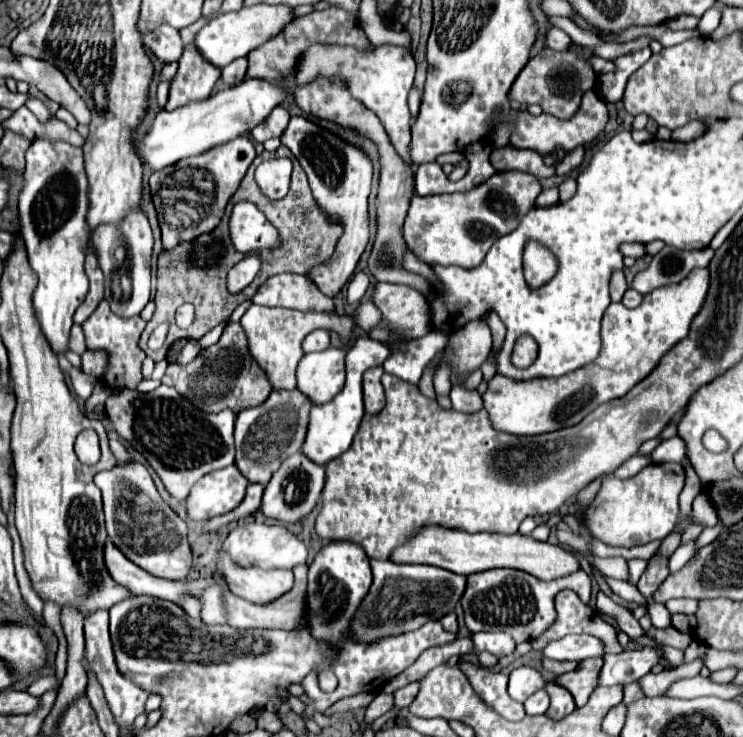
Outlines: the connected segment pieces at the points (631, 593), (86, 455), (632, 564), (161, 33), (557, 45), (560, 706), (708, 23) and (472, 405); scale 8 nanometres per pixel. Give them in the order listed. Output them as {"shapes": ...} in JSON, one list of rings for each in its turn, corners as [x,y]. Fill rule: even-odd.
{"shapes":[[[[605,577],[604,579],[612,589],[613,593],[622,598],[625,601],[636,602],[646,609],[648,607],[646,599],[640,594],[636,586],[632,586],[626,581],[617,580],[610,577]]],[[[82,431],[76,439],[76,455],[80,462],[95,465],[101,456],[99,439],[94,431]]],[[[630,559],[628,561],[628,567],[630,567],[630,583],[638,583],[640,575],[646,569],[646,565],[648,565],[648,561],[644,561],[644,559]]],[[[162,23],[160,27],[156,27],[154,31],[144,35],[144,45],[164,63],[172,63],[178,61],[182,55],[182,41],[180,41],[180,33]]],[[[550,27],[546,33],[546,47],[554,49],[554,51],[564,51],[568,49],[568,45],[572,43],[572,39],[558,27]]],[[[548,681],[546,683],[546,691],[550,695],[550,707],[546,711],[546,715],[550,719],[562,719],[562,717],[570,715],[576,709],[574,697],[570,695],[570,691],[560,687],[556,681]]],[[[718,5],[710,7],[710,9],[702,15],[702,19],[700,19],[700,23],[698,23],[698,27],[700,27],[702,35],[710,35],[710,33],[718,27],[720,19],[722,19],[722,9],[720,9]]],[[[454,383],[452,385],[450,399],[452,399],[452,407],[454,409],[458,409],[458,411],[466,411],[468,409],[468,413],[476,413],[484,405],[482,395],[476,389],[466,389],[462,383]]]]}

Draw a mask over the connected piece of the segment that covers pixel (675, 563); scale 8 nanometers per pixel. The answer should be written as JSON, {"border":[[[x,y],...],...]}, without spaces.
{"border":[[[692,539],[692,541],[688,541],[688,543],[680,545],[680,547],[674,551],[672,559],[670,559],[670,573],[672,573],[672,571],[682,569],[682,567],[684,567],[684,563],[686,563],[686,561],[690,561],[690,557],[692,557],[694,553],[696,553],[696,539]]]}

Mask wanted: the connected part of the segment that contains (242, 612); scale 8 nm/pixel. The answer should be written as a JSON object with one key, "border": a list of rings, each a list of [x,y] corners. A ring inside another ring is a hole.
{"border":[[[298,565],[294,569],[294,589],[288,591],[286,595],[282,595],[280,599],[276,599],[274,603],[268,605],[254,605],[254,603],[246,603],[244,599],[226,593],[226,609],[228,609],[228,619],[232,627],[238,629],[296,629],[302,627],[306,623],[306,583],[308,583],[308,565]]]}

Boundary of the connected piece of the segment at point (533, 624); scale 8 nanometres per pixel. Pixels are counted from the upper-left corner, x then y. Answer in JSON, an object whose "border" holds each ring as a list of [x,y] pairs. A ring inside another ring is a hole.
{"border":[[[488,569],[468,577],[468,587],[462,595],[462,609],[466,627],[472,633],[478,631],[504,631],[514,637],[516,643],[532,641],[542,635],[554,621],[554,597],[562,589],[574,589],[574,593],[588,603],[590,599],[590,577],[584,571],[576,571],[568,577],[554,581],[540,581],[530,573],[518,569]]]}

